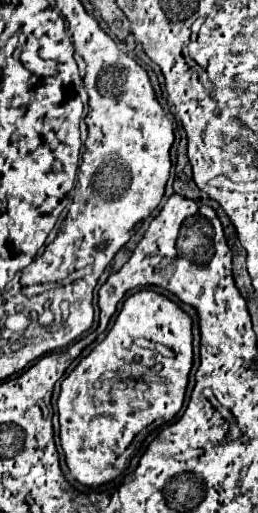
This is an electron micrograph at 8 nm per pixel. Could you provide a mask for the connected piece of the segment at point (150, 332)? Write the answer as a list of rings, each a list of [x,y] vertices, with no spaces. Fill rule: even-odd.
[[[144,289],[130,295],[102,343],[62,381],[58,397],[60,443],[66,455],[66,465],[76,481],[86,487],[98,487],[118,477],[114,463],[132,439],[152,421],[170,421],[182,409],[190,369],[192,319],[178,305],[154,291]],[[156,352],[170,359],[164,359]],[[146,362],[154,363],[152,368],[164,383],[156,383],[156,387],[148,385],[146,391],[140,391],[136,387],[124,389],[124,381],[106,377],[119,373],[126,378],[141,378],[149,369]]]

